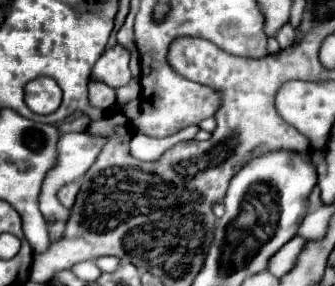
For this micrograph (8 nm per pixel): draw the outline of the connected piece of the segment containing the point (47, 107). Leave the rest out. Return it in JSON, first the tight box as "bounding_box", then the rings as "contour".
{"bounding_box":[27,78,61,114],"contour":[[[35,78],[27,84],[27,106],[37,114],[51,114],[59,108],[61,88],[53,78]]]}

